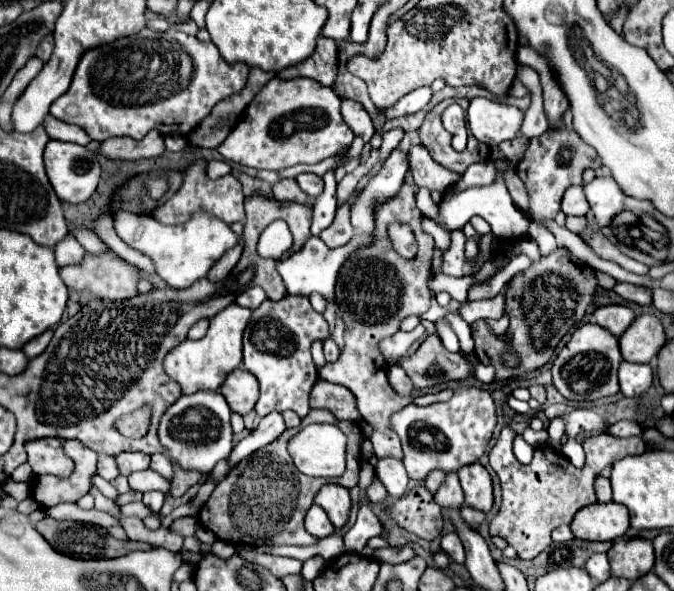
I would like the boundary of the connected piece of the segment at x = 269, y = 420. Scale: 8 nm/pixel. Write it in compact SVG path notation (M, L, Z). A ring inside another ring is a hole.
M275 411L275 413L269 413L267 417L263 417L261 423L257 425L257 429L253 429L251 435L247 435L243 441L239 441L233 447L233 455L229 455L229 469L233 469L235 463L241 461L243 457L249 457L253 451L275 441L283 431L285 431L285 423L283 423L281 413Z

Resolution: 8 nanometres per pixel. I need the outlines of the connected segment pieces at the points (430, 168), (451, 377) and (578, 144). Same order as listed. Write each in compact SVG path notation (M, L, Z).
M423 145L411 147L409 169L413 173L417 187L427 187L429 191L439 191L439 193L449 191L461 179L461 173L449 171L447 167L435 163Z
M429 335L411 357L397 361L397 365L409 375L417 389L459 381L473 373L473 365L465 361L461 353L447 351L437 335Z
M571 109L563 115L563 127L549 129L541 137L537 137L535 147L527 147L523 159L517 163L517 175L525 183L531 201L531 213L535 221L543 223L547 219L555 219L561 209L561 197L567 187L581 185L581 175L585 169L599 169L601 159L599 155L573 131L571 125Z

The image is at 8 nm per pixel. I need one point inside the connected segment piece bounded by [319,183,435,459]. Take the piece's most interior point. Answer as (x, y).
(375, 291)

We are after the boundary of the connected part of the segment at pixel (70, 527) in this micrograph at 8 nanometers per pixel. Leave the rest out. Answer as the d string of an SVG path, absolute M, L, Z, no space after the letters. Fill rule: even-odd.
M45 517L35 525L45 541L59 553L73 559L115 559L131 551L129 541L113 539L107 529L75 521L55 521Z

